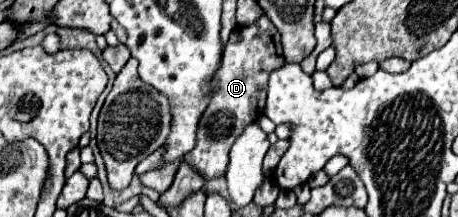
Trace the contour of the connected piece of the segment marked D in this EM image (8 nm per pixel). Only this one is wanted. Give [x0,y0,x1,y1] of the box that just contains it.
[184,16,284,180]

